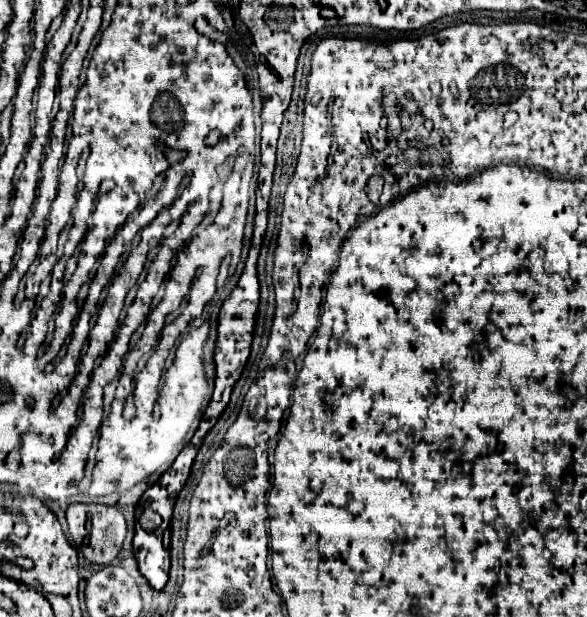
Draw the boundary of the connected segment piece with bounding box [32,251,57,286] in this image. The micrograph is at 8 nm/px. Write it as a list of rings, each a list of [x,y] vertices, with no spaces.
[[[52,252],[49,257],[40,257],[40,263],[32,276],[34,285],[39,286],[43,279],[47,278],[51,273],[53,266],[57,261],[56,252]]]

